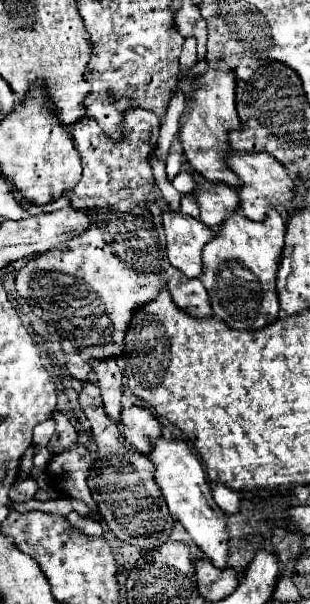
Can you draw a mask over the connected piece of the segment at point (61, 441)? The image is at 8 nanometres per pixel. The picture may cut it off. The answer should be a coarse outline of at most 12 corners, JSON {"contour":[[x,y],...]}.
{"contour":[[54,411],[56,431],[48,443],[50,453],[72,447],[76,429],[66,415]]}

